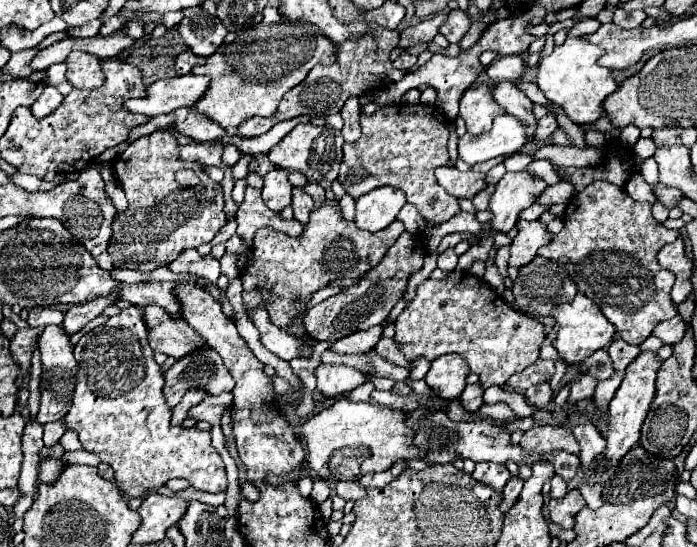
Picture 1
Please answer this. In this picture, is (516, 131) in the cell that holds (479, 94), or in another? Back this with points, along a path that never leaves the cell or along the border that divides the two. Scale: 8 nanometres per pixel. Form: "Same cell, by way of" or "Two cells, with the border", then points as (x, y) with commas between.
Two cells, with the border (466, 132), (474, 136), (479, 136), (483, 133), (488, 133), (492, 129), (492, 124), (494, 123), (494, 120), (498, 116), (504, 115), (506, 112)

